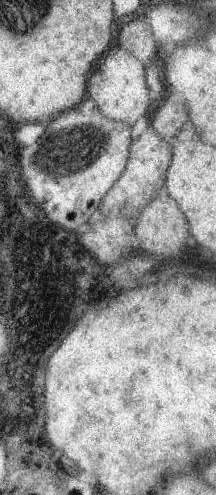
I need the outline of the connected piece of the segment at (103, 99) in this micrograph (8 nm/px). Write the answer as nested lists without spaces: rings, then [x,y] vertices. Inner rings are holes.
[[[116,45],[110,47],[95,61],[87,82],[87,98],[94,100],[96,109],[104,117],[132,126],[145,115],[150,103],[145,68],[129,51]]]

